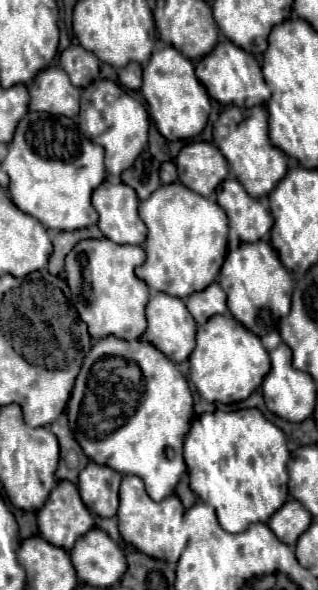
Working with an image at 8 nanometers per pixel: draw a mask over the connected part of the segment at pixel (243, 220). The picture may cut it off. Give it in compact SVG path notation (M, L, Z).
M226 179L216 193L216 201L230 219L230 247L232 249L238 243L252 243L252 241L268 239L268 233L272 229L272 215L258 199L250 197L244 191L240 181Z

